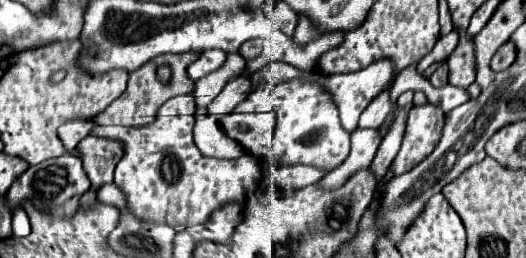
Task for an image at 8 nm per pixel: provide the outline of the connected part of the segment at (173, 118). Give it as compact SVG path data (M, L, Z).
M177 95L161 105L161 111L151 125L91 129L89 135L119 141L123 147L123 157L115 169L115 185L123 191L133 217L171 227L199 225L225 203L243 203L247 189L259 183L261 165L255 157L243 155L225 161L199 153L193 143L193 113L193 95Z

